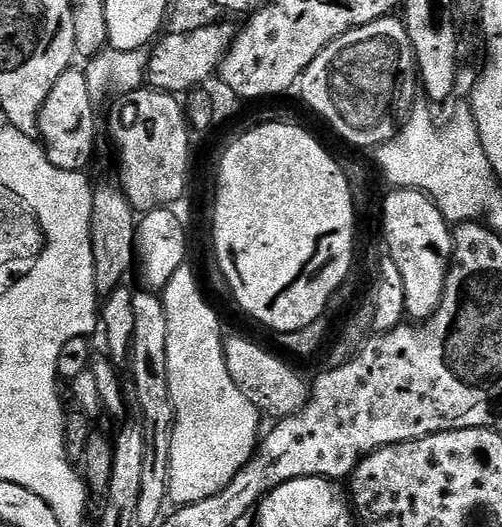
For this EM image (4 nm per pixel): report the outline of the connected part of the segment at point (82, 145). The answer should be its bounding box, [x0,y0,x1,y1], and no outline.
[39,69,97,171]

